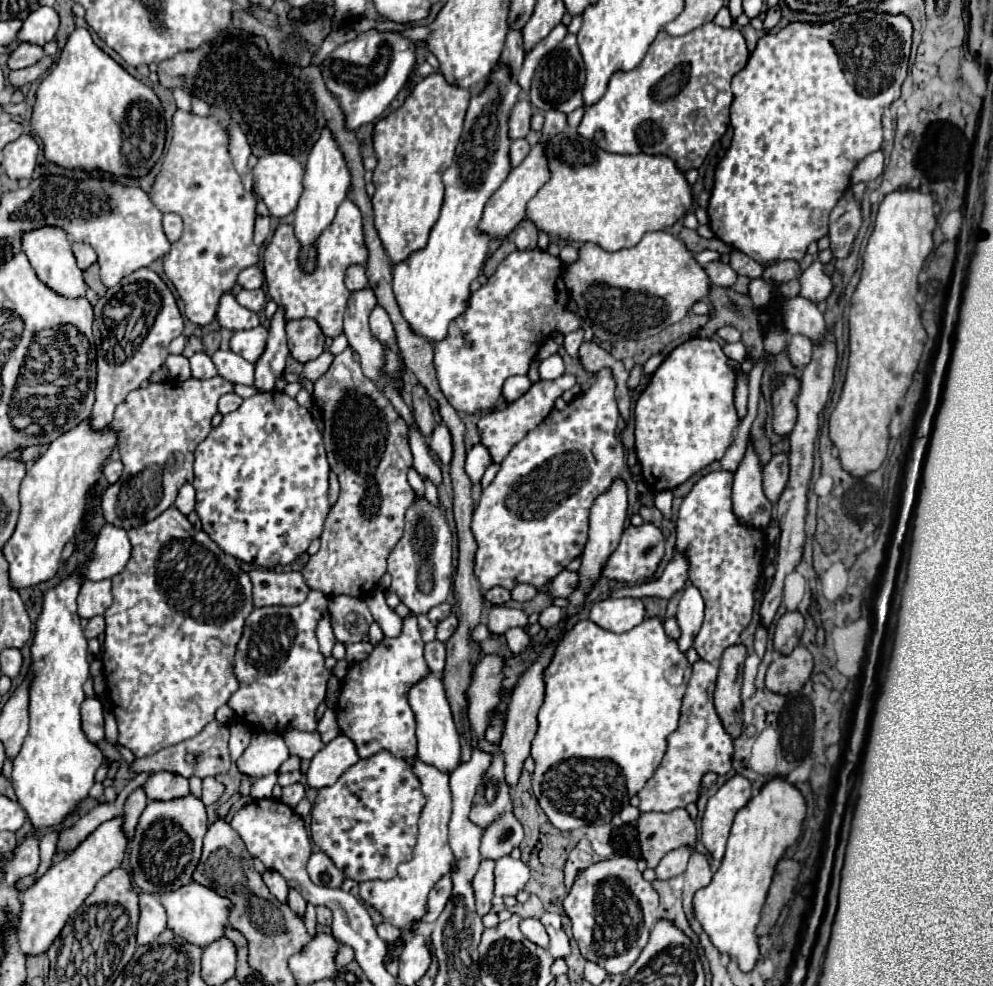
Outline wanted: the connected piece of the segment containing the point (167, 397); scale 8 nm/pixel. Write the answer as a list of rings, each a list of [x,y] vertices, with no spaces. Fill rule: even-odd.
[[[215,376],[211,380],[189,378],[185,382],[167,380],[161,384],[149,384],[145,388],[133,390],[125,398],[125,402],[115,408],[113,430],[117,432],[117,446],[125,468],[121,478],[115,484],[107,486],[101,500],[101,510],[107,524],[125,530],[139,528],[141,524],[157,518],[161,512],[173,506],[179,488],[193,480],[193,452],[197,444],[211,432],[211,418],[217,414],[217,400],[227,392],[233,392],[231,382],[221,376]]]

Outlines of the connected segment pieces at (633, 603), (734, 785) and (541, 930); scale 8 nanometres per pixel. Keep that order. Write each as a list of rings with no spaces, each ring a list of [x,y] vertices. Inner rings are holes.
[[[607,598],[593,604],[589,618],[605,630],[621,634],[643,622],[645,608],[635,598]]]
[[[743,776],[729,778],[707,802],[703,814],[703,844],[715,860],[725,854],[725,844],[733,826],[733,818],[739,808],[743,808],[751,798],[751,782]]]
[[[525,918],[525,920],[521,920],[521,932],[531,942],[535,942],[537,946],[541,946],[541,948],[549,946],[549,936],[545,932],[545,926],[537,918]]]

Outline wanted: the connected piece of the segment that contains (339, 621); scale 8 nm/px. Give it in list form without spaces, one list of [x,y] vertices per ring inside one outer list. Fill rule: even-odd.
[[[353,596],[331,598],[329,612],[331,612],[335,638],[343,644],[361,642],[373,622],[373,616],[371,616],[365,600],[353,598]]]

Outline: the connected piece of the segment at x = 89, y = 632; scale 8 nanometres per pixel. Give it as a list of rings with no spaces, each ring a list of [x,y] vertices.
[[[95,616],[95,618],[89,620],[89,624],[85,628],[85,636],[87,638],[97,638],[103,630],[105,630],[105,618],[103,616]]]

